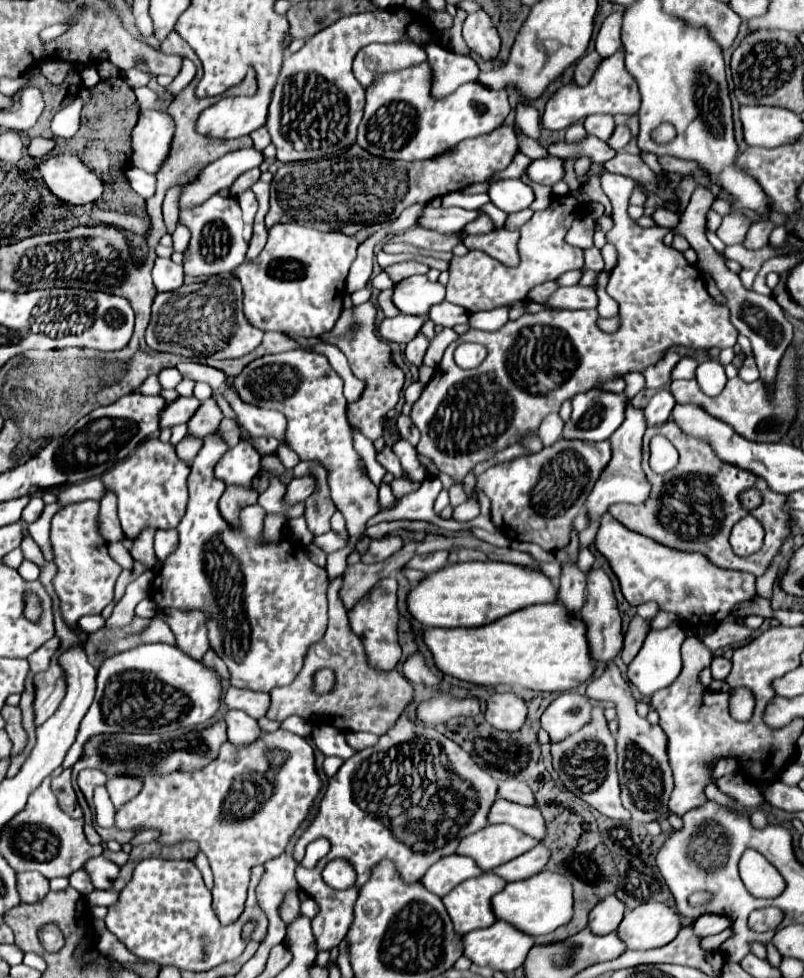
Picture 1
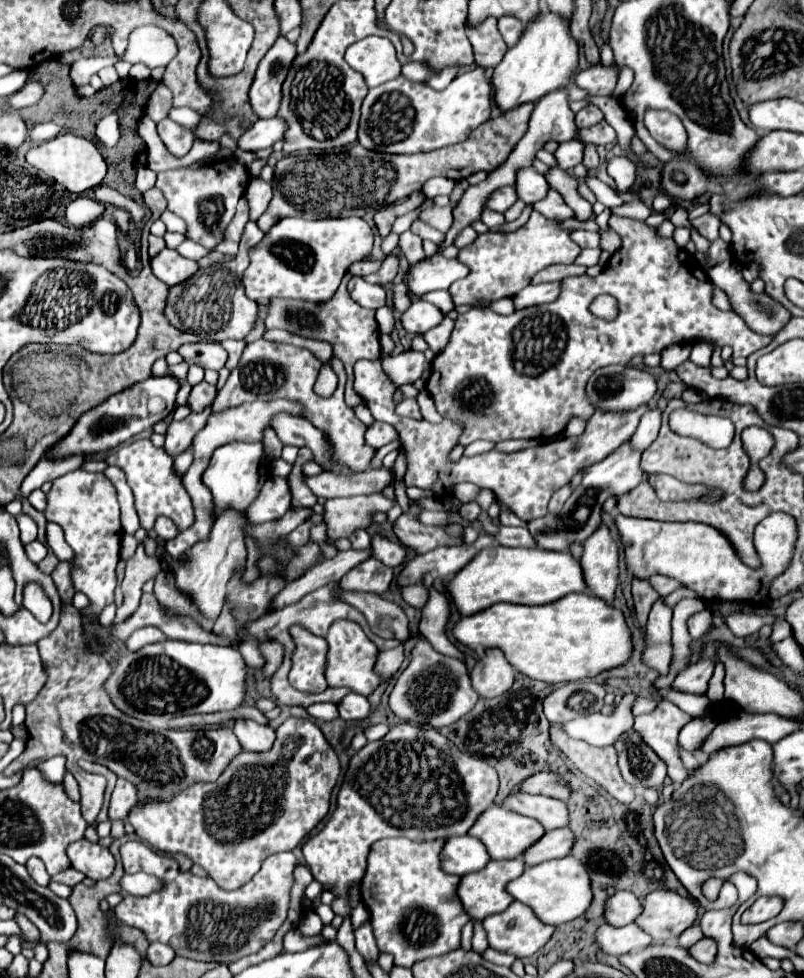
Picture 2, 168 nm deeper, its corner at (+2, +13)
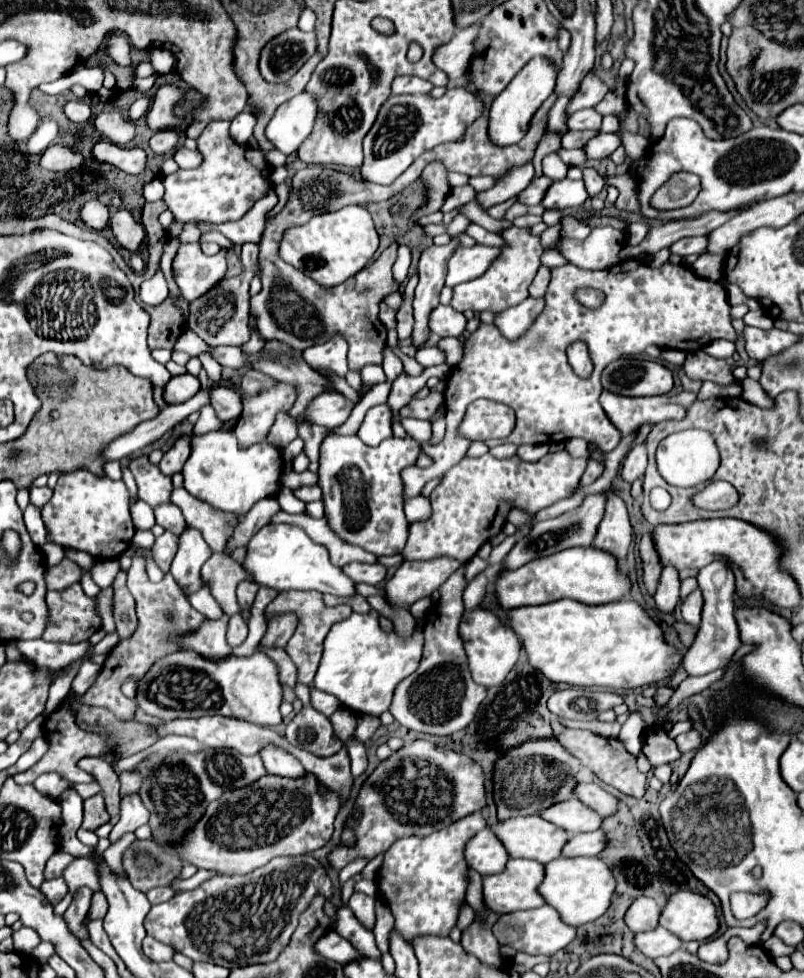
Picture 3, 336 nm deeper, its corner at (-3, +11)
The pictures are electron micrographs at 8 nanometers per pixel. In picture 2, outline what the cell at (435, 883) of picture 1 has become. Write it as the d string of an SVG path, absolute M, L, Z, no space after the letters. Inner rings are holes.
M471 835L449 839L439 853L441 869L449 875L459 875L459 877L483 869L489 863L489 859L491 857L487 855L485 845Z

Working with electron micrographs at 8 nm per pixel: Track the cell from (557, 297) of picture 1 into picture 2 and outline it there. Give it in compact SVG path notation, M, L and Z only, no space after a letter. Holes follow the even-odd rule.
M559 281L529 285L529 287L525 287L521 293L517 293L517 297L513 297L515 309L551 303L551 301L555 301L555 299L559 297L559 291L561 291L561 283L559 283Z

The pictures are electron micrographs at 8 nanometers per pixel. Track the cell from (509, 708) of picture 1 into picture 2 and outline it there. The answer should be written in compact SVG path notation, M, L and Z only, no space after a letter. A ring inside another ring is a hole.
M499 649L485 651L471 669L473 689L483 699L495 699L505 695L513 685L515 671Z

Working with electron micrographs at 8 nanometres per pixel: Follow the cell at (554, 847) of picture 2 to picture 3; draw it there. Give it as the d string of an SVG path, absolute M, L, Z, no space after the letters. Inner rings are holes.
M602 829L598 831L590 831L590 833L578 833L574 835L562 855L564 857L578 857L578 855L586 855L586 857L592 857L592 855L598 855L602 851L602 847L606 847L606 835Z

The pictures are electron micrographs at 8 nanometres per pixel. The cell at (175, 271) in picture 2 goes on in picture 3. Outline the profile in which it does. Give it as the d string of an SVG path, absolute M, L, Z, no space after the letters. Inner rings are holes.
M184 243L174 257L174 277L186 301L194 301L206 291L214 289L226 275L226 248L208 257L202 253L200 243Z

